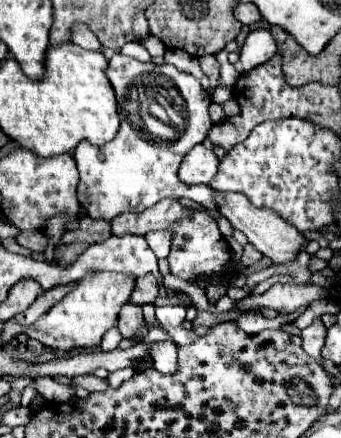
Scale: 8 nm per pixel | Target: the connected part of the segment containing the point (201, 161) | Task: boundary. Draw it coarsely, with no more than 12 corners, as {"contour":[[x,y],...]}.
{"contour":[[195,145],[181,161],[179,179],[209,183],[219,159],[213,149]]}

